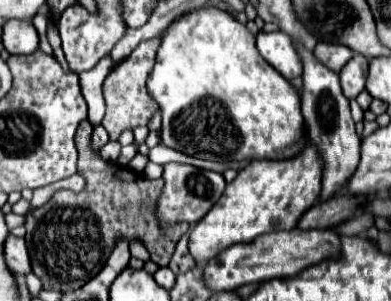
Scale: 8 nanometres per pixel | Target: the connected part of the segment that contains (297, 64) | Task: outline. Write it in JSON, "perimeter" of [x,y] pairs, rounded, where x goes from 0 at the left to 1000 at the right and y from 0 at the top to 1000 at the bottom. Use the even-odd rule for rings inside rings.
{"perimeter":[[[719,100],[688,106],[688,113],[662,106],[657,113],[657,166],[734,266],[770,252],[775,213],[765,199],[765,179],[749,153],[744,120],[734,120],[729,106],[719,106]]]}

